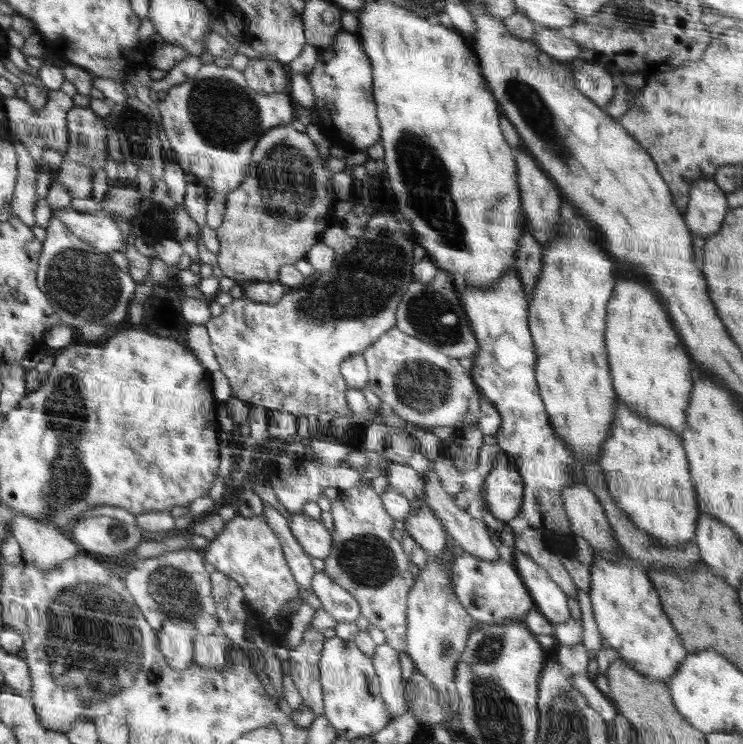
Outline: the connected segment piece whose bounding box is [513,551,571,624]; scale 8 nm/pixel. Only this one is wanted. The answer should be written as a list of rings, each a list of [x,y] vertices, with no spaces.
[[[515,551],[514,567],[527,586],[536,610],[553,624],[569,620],[567,594],[550,578],[550,575],[528,555]]]

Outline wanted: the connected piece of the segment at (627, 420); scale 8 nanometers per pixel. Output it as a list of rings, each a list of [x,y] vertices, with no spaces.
[[[618,400],[616,418],[610,428],[610,438],[606,438],[606,442],[602,444],[599,457],[599,466],[603,471],[611,497],[627,514],[634,526],[642,529],[643,533],[648,534],[663,547],[680,549],[684,548],[690,540],[695,540],[697,518],[700,512],[680,435],[664,428],[664,426],[648,422],[648,418],[634,414],[630,408],[626,408]]]

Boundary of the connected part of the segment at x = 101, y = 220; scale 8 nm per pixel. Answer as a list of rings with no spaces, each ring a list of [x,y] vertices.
[[[71,208],[52,210],[52,217],[58,217],[68,230],[100,252],[110,255],[113,252],[124,253],[127,244],[123,243],[123,234],[112,213],[96,211],[93,214],[80,213]]]

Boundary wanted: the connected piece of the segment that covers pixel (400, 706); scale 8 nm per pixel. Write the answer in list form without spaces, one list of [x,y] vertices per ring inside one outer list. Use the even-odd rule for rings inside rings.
[[[386,643],[378,645],[371,656],[375,668],[380,694],[391,718],[398,718],[408,710],[404,699],[405,684],[400,671],[399,651]]]

